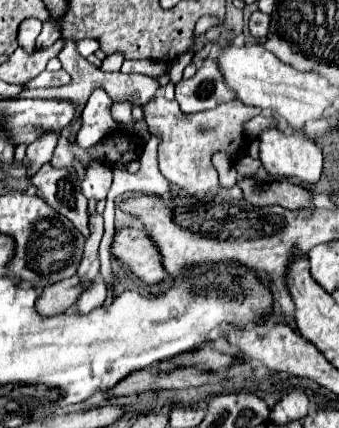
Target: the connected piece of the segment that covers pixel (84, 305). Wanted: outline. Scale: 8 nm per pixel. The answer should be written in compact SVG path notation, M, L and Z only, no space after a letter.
M96 279L96 283L84 291L84 297L76 303L78 313L90 313L92 309L100 307L106 301L106 283L104 279Z

